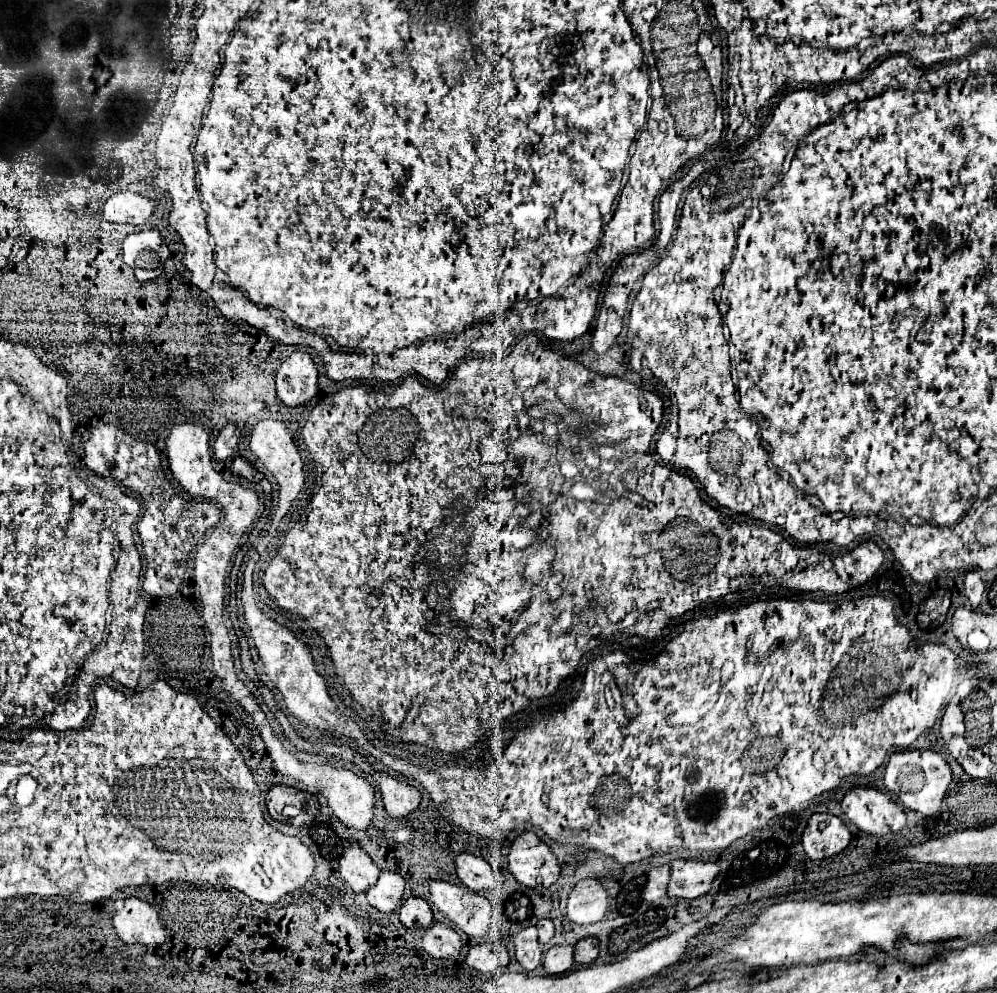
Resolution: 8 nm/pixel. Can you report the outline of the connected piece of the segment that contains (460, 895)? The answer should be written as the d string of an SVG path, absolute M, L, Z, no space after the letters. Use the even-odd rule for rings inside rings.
M444 881L430 883L432 903L466 935L482 939L492 927L492 907L484 895Z

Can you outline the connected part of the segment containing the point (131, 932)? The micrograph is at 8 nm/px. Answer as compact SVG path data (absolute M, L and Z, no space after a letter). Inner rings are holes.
M128 897L124 901L122 909L114 913L112 925L124 943L142 943L148 947L156 947L166 939L156 909L136 897Z

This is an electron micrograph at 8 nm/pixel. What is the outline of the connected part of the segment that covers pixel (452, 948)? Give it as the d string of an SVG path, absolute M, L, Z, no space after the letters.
M436 923L422 933L422 951L436 959L460 959L462 939L452 927Z

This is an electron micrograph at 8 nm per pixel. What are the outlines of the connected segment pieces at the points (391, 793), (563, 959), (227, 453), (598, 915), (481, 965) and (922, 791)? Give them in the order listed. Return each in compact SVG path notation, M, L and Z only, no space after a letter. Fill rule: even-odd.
M374 773L374 781L380 787L384 809L386 809L386 813L390 817L404 819L412 811L418 809L420 793L414 787L410 787L410 785L406 785L402 781L396 781L394 777L388 777L384 773Z
M556 945L544 953L544 971L548 975L562 975L574 965L574 947Z
M226 425L218 437L212 443L214 449L214 459L218 463L226 463L228 459L232 459L236 455L236 447L238 447L238 439L240 439L240 431L236 425Z
M582 879L568 897L568 919L578 925L590 925L604 919L608 911L606 889L598 879Z
M500 943L474 945L474 947L470 947L468 957L466 957L466 965L480 973L492 973L498 969L506 969L508 963L510 963L508 951ZM498 955L500 955L500 959L498 959Z
M928 749L892 753L886 765L886 773L884 773L884 787L890 793L894 793L902 805L922 815L934 815L940 811L940 805L942 805L942 799L946 795L950 781L952 781L950 765L944 761L940 753L934 753Z

